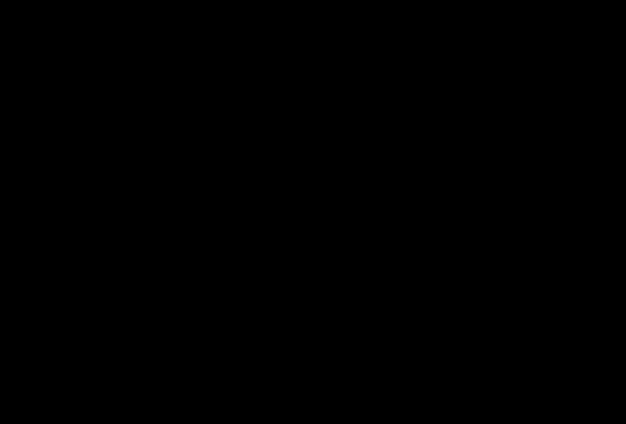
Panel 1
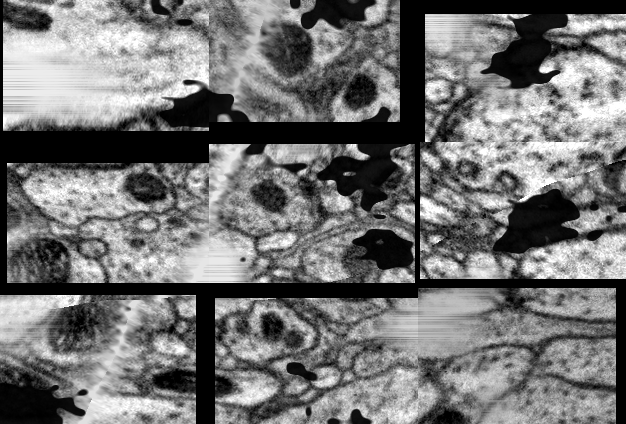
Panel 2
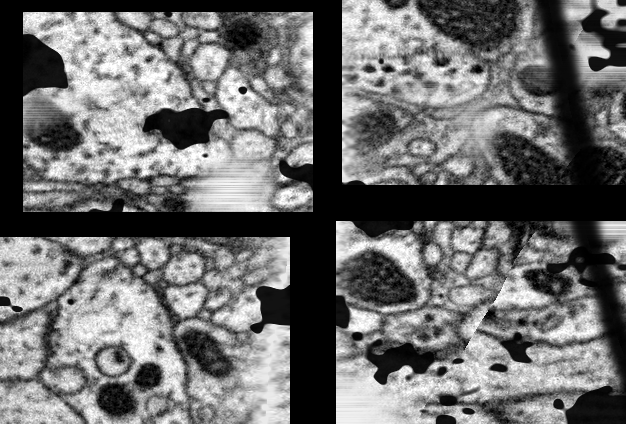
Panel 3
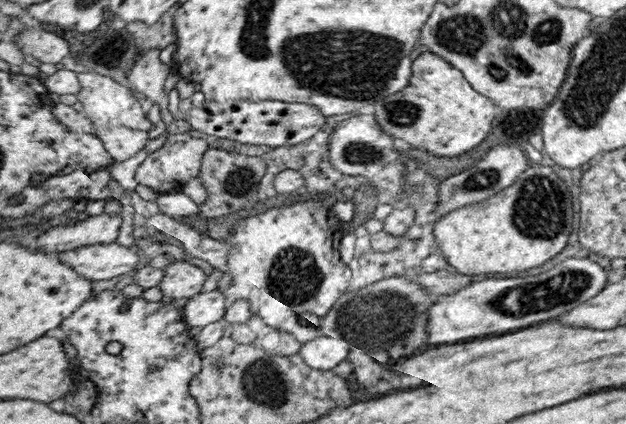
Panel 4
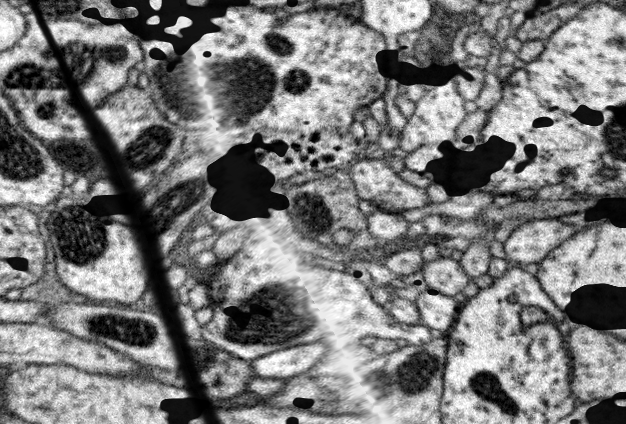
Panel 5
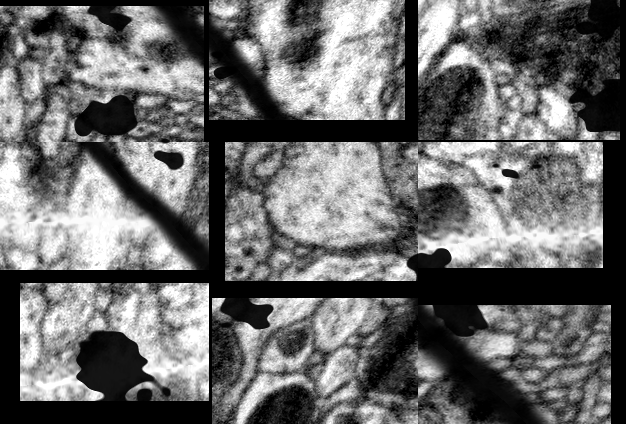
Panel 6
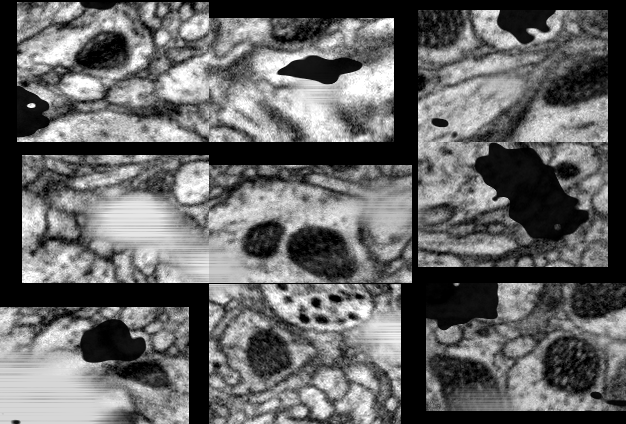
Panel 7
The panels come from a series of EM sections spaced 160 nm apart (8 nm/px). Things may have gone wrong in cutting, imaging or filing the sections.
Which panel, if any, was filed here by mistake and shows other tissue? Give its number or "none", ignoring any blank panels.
6

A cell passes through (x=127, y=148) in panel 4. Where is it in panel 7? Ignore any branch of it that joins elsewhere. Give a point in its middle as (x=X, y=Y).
(x=569, y=163)

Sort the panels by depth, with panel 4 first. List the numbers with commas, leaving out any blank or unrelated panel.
4, 5, 3, 7, 2

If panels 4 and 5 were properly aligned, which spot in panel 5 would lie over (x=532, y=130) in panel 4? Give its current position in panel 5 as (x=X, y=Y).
(x=72, y=166)

